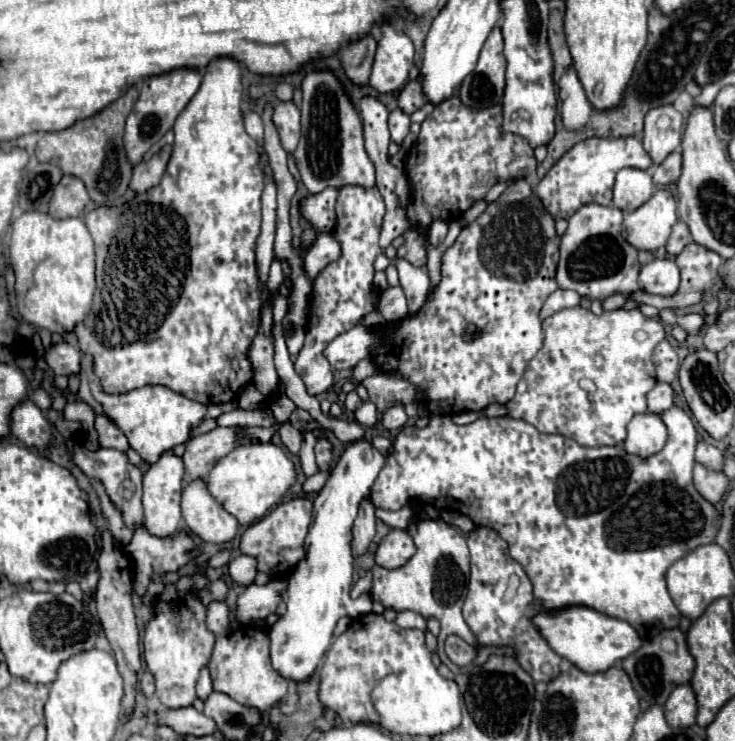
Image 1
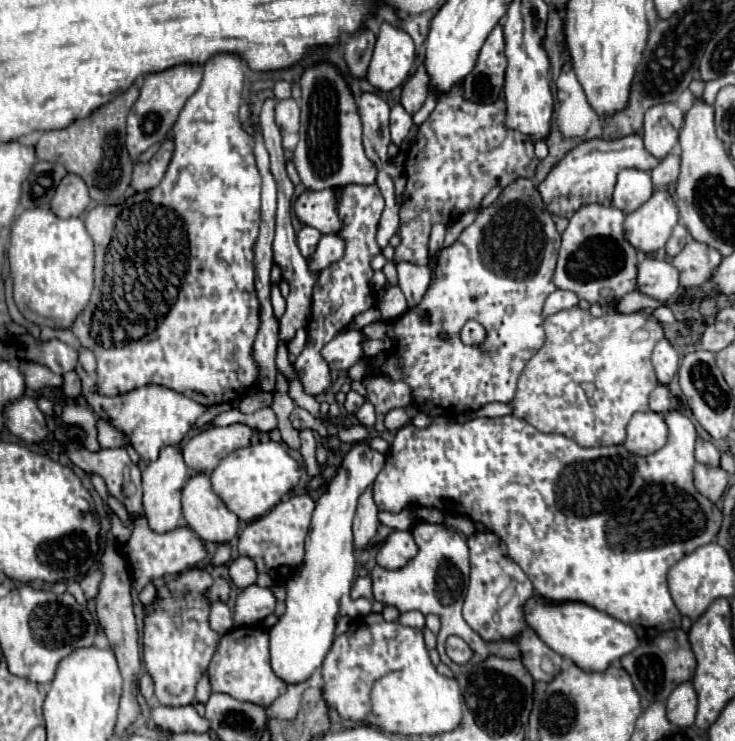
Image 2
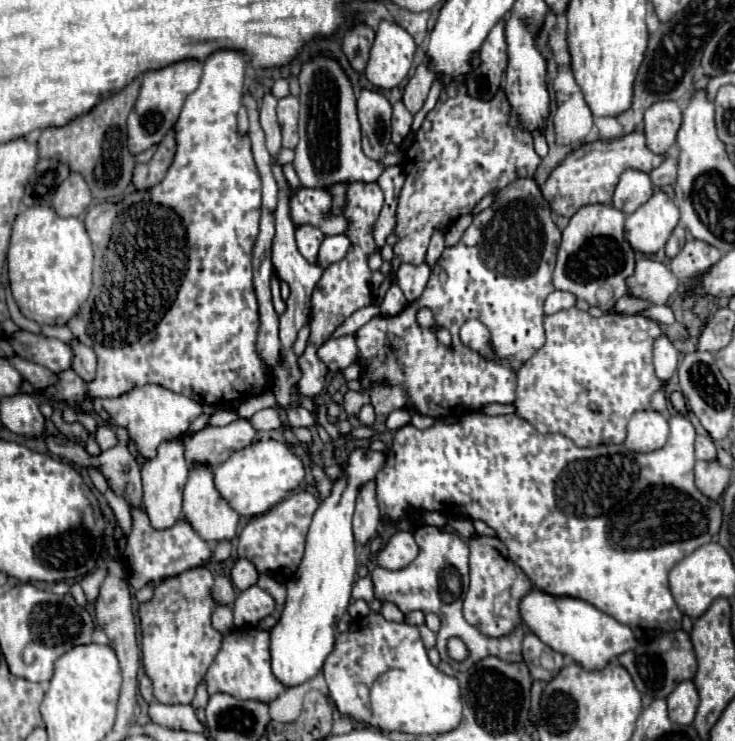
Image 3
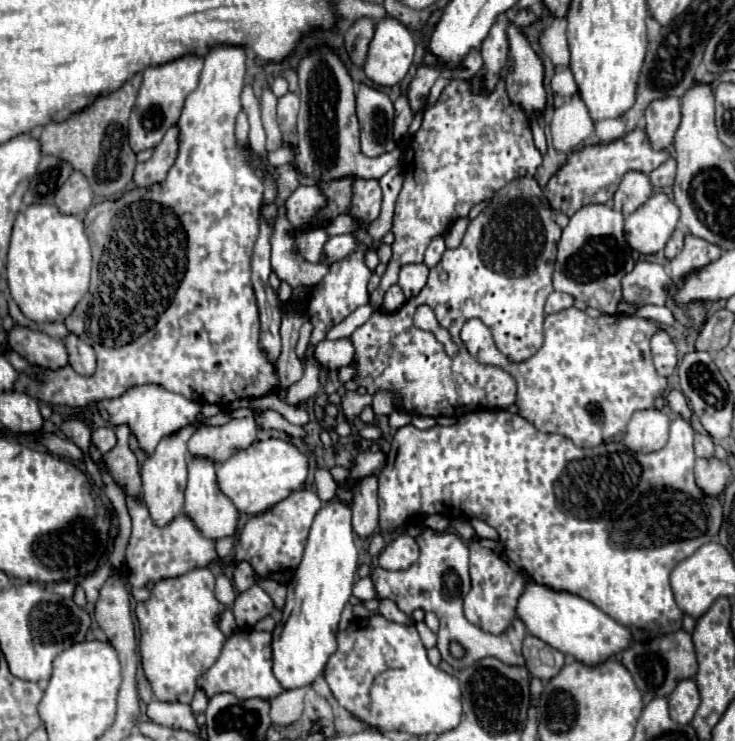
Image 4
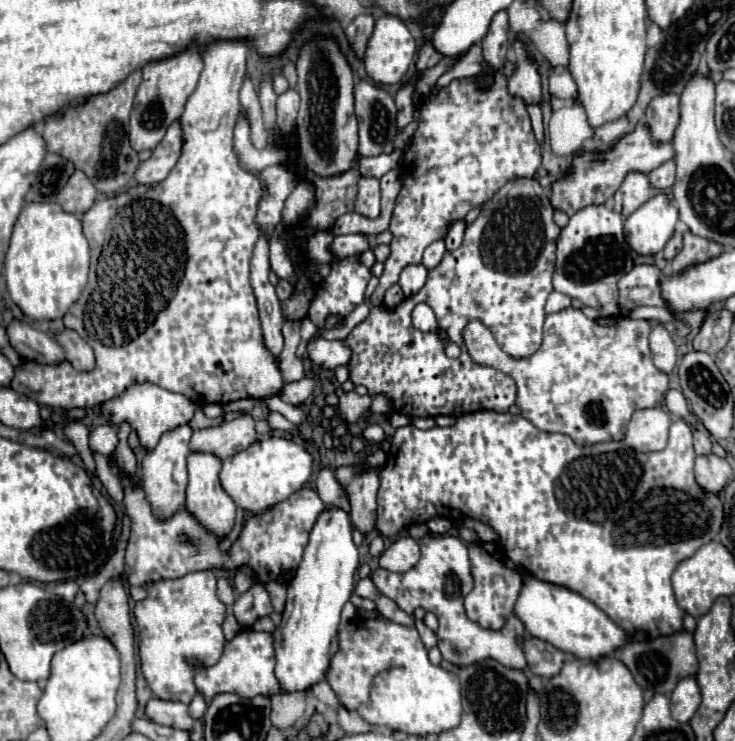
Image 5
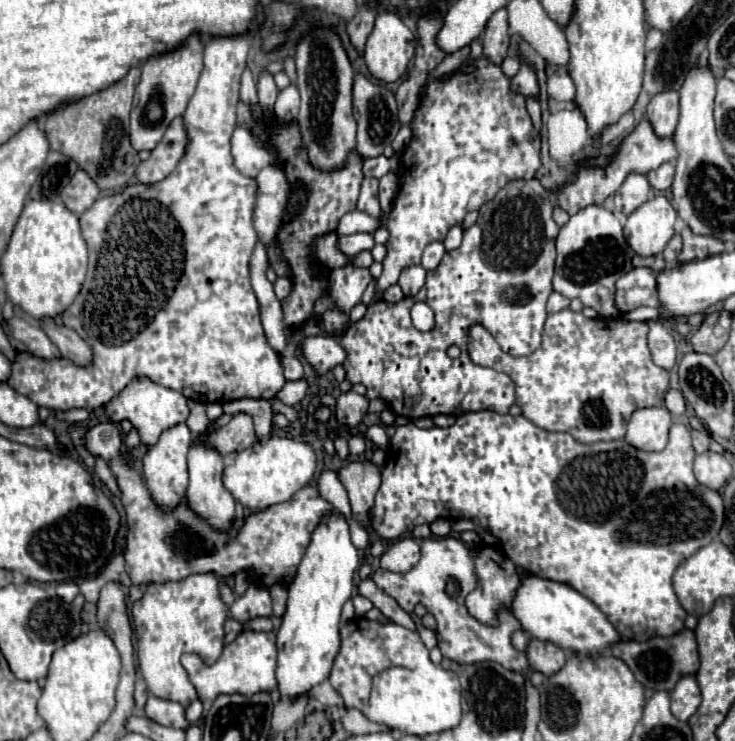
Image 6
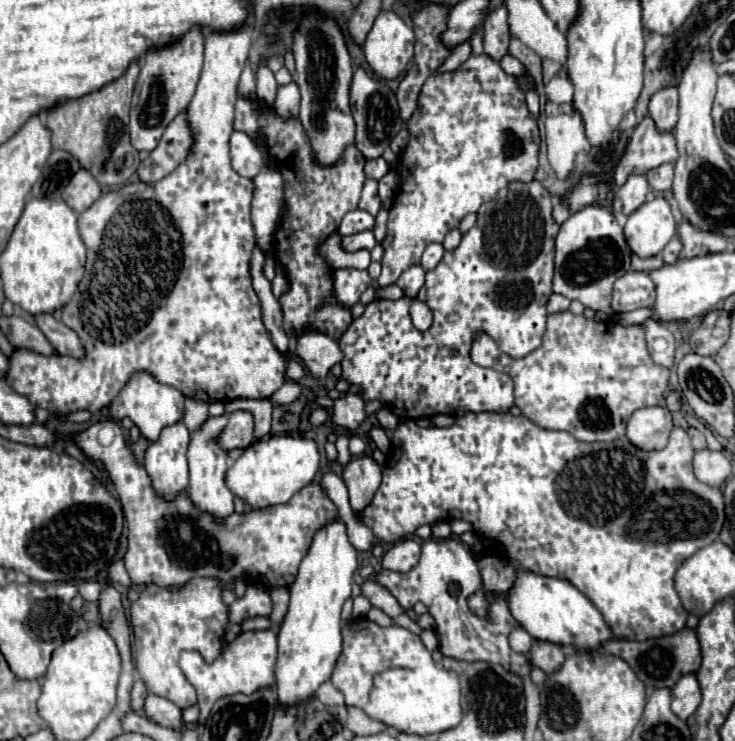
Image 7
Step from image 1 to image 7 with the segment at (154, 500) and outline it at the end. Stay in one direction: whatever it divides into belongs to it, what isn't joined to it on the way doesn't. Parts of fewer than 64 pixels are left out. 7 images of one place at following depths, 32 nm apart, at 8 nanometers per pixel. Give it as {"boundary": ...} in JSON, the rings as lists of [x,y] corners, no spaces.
{"boundary":[[[180,422],[164,428],[160,438],[146,450],[144,468],[150,476],[156,496],[162,500],[174,500],[188,488],[188,444],[190,432],[184,422]]]}

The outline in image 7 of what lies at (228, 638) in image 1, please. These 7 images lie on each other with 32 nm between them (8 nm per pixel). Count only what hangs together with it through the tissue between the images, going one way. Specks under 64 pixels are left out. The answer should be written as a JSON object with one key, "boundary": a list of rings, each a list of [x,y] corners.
{"boundary":[[[272,630],[260,632],[242,632],[212,664],[206,664],[198,652],[182,652],[180,668],[186,678],[198,692],[200,718],[196,724],[204,724],[212,704],[220,696],[230,694],[254,694],[260,688],[270,688],[274,684],[274,666],[276,666],[276,634]]]}

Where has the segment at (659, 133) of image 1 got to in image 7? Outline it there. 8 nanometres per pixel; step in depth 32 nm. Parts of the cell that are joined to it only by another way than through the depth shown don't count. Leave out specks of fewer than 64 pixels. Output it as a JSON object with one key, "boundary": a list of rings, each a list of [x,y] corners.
{"boundary":[[[664,88],[664,92],[656,92],[650,100],[648,116],[656,122],[660,132],[672,132],[678,120],[678,90]]]}

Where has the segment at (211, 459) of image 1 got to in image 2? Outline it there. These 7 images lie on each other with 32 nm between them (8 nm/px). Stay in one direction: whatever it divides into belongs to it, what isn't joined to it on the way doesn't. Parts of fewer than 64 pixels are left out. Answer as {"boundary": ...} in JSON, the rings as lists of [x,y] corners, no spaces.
{"boundary":[[[244,424],[210,428],[184,442],[184,462],[192,474],[210,474],[232,450],[248,446],[254,430]]]}

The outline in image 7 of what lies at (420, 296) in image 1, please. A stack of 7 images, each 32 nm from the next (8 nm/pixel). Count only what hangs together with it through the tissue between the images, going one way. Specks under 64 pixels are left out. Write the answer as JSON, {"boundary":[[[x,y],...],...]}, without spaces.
{"boundary":[[[412,266],[408,270],[404,270],[398,278],[398,286],[402,288],[402,292],[408,296],[408,298],[416,298],[418,290],[424,286],[424,268],[422,266]]]}

